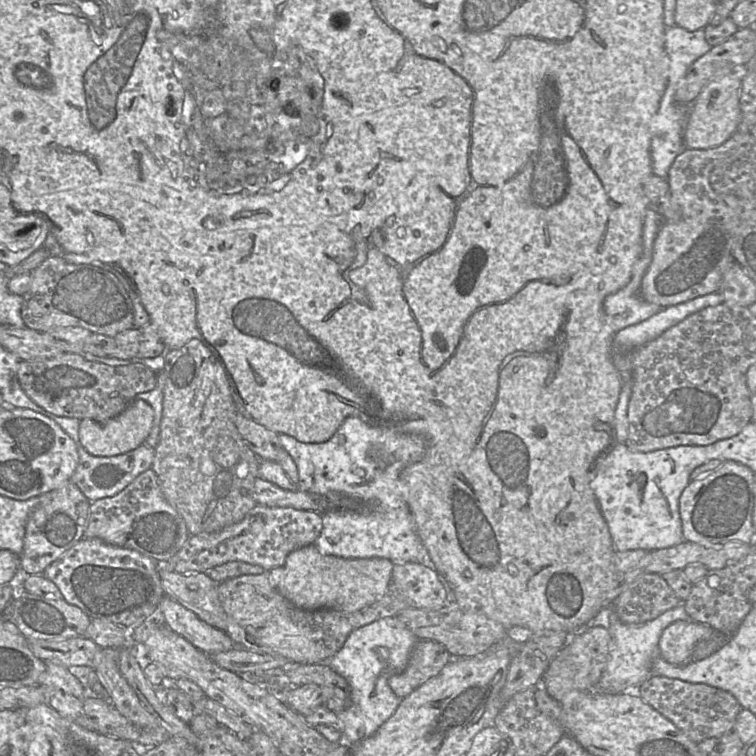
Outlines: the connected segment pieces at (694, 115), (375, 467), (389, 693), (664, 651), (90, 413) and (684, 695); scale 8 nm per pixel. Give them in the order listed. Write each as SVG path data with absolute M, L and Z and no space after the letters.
M743 70L718 73L699 92L684 130L684 142L688 148L709 149L723 144L736 130L741 120L740 90Z
M348 417L326 442L304 443L287 434L278 434L278 439L297 465L298 489L318 494L339 492L368 501L367 511L330 511L321 514L323 528L314 542L321 554L348 559L378 557L389 559L395 565L418 563L432 566L417 535L413 515L403 495L402 470L425 456L427 443L423 436L400 432L391 427L371 425L358 417Z
M396 617L376 620L352 631L343 647L327 661L328 666L348 682L351 703L347 708L334 712L337 723L316 726L320 734L330 742L343 745L352 745L372 736L400 704L401 698L392 691L388 680L406 669L418 640Z
M679 620L664 629L659 640L659 658L671 665L682 666L690 662L696 645L713 637L714 629L693 620Z
M63 351L51 358L22 360L18 381L31 400L52 414L104 422L121 414L137 394L153 390L157 386L157 374L140 360L109 366L88 361L80 353Z
M651 676L629 694L640 696L696 743L732 731L736 717L742 710L736 697L726 690L665 676Z

